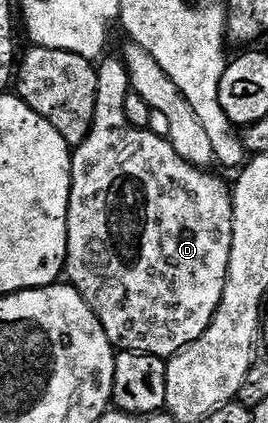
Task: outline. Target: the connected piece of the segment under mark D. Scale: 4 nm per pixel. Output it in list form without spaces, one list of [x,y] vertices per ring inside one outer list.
[[[106,56],[97,63],[98,83],[96,84],[96,116],[90,129],[90,135],[73,151],[70,159],[70,211],[68,220],[71,231],[81,228],[86,234],[98,234],[98,238],[78,238],[71,236],[66,249],[65,277],[69,285],[78,291],[78,295],[86,301],[88,308],[100,320],[108,340],[115,351],[131,350],[137,354],[151,354],[167,360],[179,354],[185,346],[190,346],[212,324],[216,316],[216,308],[220,308],[220,300],[224,296],[224,284],[228,280],[228,264],[232,256],[232,224],[234,223],[234,196],[229,185],[225,186],[216,175],[205,169],[188,164],[180,156],[176,156],[176,148],[172,148],[169,138],[161,138],[151,134],[149,129],[138,130],[128,124],[124,112],[124,100],[132,93],[130,77],[126,71],[125,61],[121,57]]]

